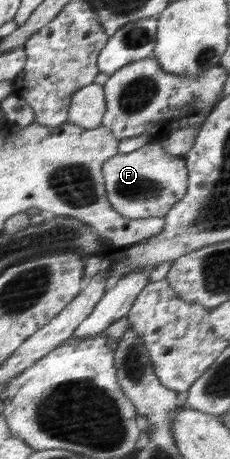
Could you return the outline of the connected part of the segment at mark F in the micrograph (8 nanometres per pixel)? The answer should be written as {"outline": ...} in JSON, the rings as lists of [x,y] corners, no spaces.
{"outline":[[[150,142],[130,154],[116,153],[104,162],[103,176],[106,178],[107,196],[112,209],[132,219],[163,218],[183,200],[190,187],[190,172],[187,170],[186,159],[168,154],[160,142]]]}

